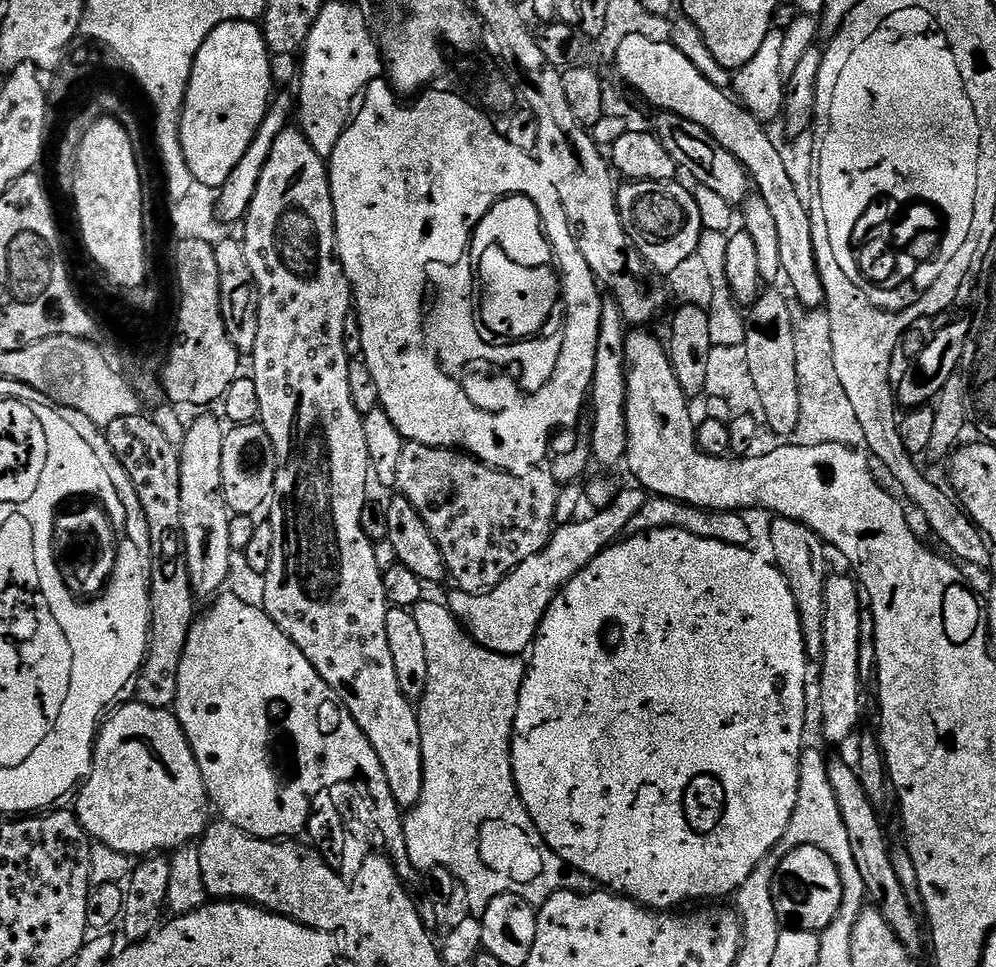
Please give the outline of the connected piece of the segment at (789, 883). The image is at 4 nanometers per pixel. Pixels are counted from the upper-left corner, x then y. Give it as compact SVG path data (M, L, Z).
M802 846L787 853L778 864L778 892L775 897L776 910L795 927L806 932L821 933L830 926L839 914L843 902L843 884L840 869L832 861L831 855L819 847Z

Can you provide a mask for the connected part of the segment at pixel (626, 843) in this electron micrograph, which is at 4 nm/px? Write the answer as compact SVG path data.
M656 528L652 532L632 534L627 538L629 540L621 539L600 552L598 558L592 560L588 567L584 568L563 589L545 616L540 634L530 649L532 664L530 660L530 669L525 677L525 688L521 692L520 709L516 715L513 764L516 767L516 781L520 787L520 799L532 815L532 821L540 827L544 839L560 855L565 865L572 867L573 864L577 868L575 871L587 876L589 881L596 883L597 880L600 883L597 885L617 894L623 894L629 900L643 904L649 910L676 910L681 906L691 905L688 904L691 900L716 902L719 901L716 900L719 896L728 896L736 891L739 893L741 891L739 888L751 881L760 863L769 859L771 852L768 851L772 847L775 849L780 839L786 834L802 791L800 760L806 747L806 741L804 741L804 683L808 680L810 652L804 642L804 627L800 624L800 607L796 604L792 587L771 559L763 560L762 557L755 556L751 547L739 548L733 544L723 544L721 540L707 540L681 528Z

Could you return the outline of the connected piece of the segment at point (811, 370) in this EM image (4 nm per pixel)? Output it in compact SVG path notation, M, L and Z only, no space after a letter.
M815 321L808 334L801 335L797 345L800 416L799 425L794 433L795 443L804 446L822 446L823 444L864 444L864 431L838 382L838 370L834 370L834 358L831 348L820 348L820 328L823 321Z

